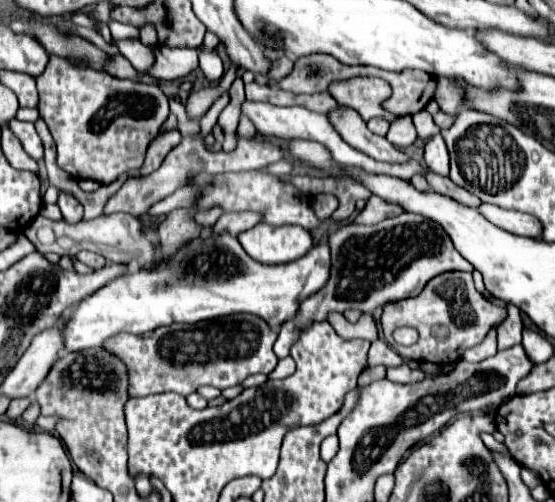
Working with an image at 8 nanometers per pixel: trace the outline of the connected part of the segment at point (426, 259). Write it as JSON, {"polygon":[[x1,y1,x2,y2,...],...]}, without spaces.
{"polygon":[[401,213,399,217,385,219,369,227,349,223,329,235,329,247,331,277,325,283,325,289,313,293,313,297,307,297,301,303,299,313,281,327,275,343,275,355,279,359,289,356,291,345,305,327,313,321,327,319,329,311,343,313,353,307,363,307,373,313,385,303,421,293,427,281,435,275,445,271,473,271,473,265,457,253,451,239,437,223,413,213]]}

